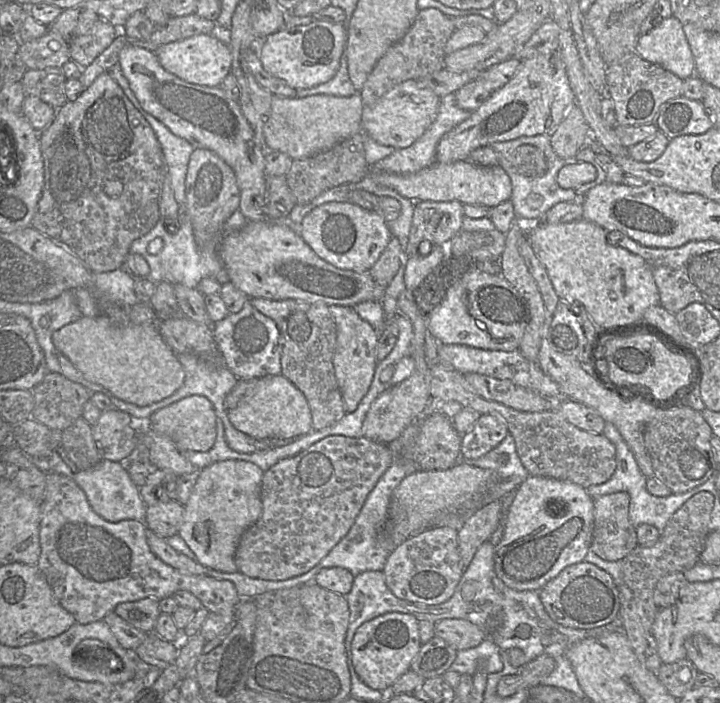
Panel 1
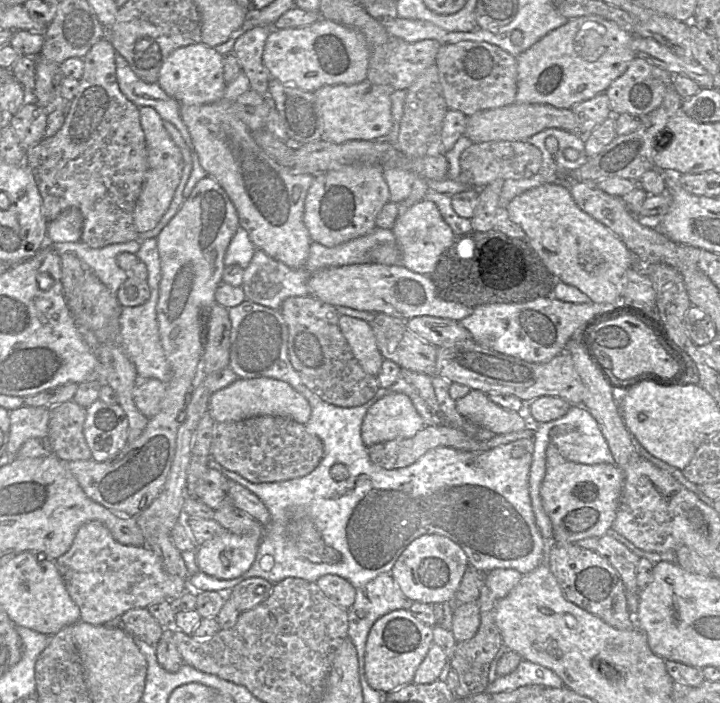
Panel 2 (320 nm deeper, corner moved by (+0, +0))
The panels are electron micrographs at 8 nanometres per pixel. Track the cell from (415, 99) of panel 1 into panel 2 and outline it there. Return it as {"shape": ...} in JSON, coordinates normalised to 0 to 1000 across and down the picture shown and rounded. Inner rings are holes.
{"shape":[[[510,114],[489,121],[449,122],[436,129],[440,158],[447,175],[447,198],[465,205],[475,205],[492,199],[517,201],[539,192],[546,178],[543,129],[539,122],[521,121]]]}

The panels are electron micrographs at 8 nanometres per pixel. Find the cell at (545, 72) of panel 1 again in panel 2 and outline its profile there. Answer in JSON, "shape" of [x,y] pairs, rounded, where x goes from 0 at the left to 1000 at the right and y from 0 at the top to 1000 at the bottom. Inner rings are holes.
{"shape":[[[829,21],[790,27],[717,81],[718,132],[714,147],[764,148],[774,154],[793,154],[836,131],[863,108],[883,81],[878,58],[883,50],[864,41],[854,31]]]}

